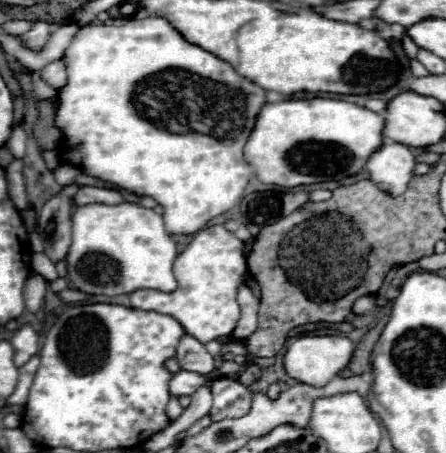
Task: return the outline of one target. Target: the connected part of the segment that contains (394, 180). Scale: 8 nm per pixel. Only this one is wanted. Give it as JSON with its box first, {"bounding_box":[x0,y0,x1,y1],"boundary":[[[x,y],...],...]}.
{"bounding_box":[366,143,416,197],"boundary":[[[384,143],[366,163],[372,181],[392,197],[402,195],[414,177],[416,155],[402,143]]]}

